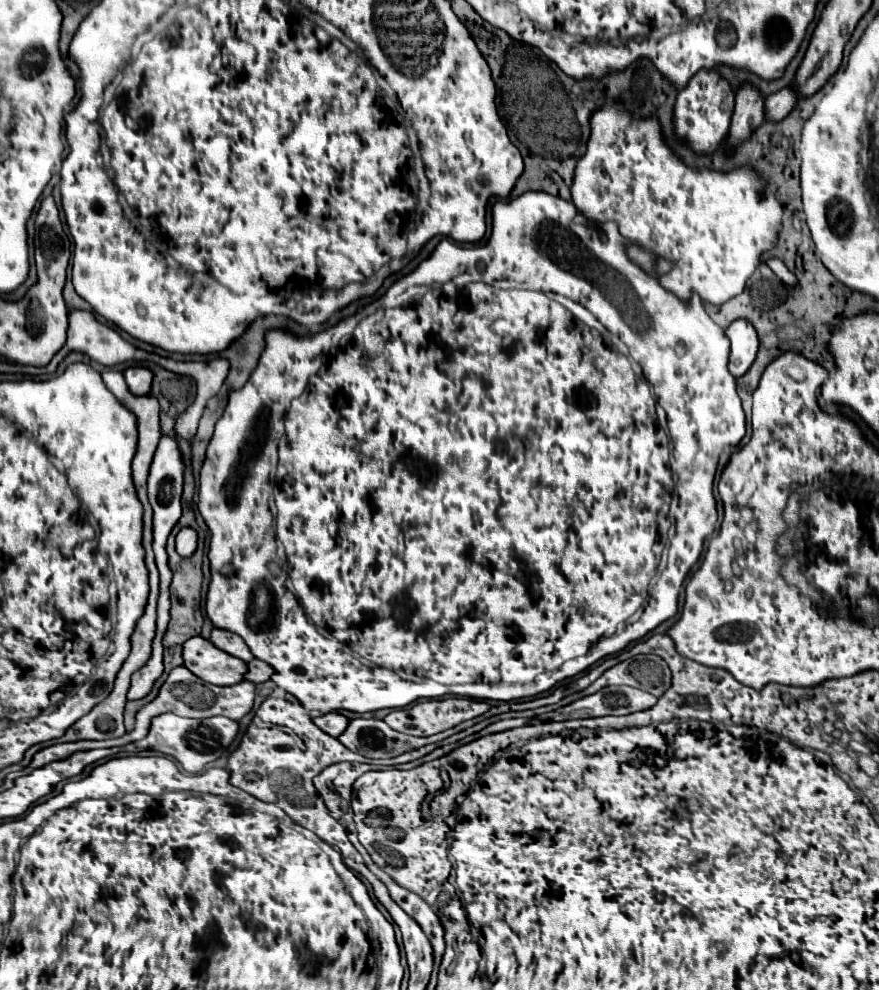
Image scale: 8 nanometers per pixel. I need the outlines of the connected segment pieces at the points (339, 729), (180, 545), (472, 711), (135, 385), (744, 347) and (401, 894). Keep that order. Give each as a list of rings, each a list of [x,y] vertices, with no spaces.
[[[336,712],[316,716],[312,722],[314,722],[314,724],[316,724],[320,730],[324,730],[326,734],[330,734],[330,736],[334,736],[334,738],[338,738],[338,736],[340,736],[340,734],[346,730],[346,726],[348,726],[346,716],[336,714]]]
[[[182,528],[182,530],[176,534],[176,552],[178,552],[182,558],[188,558],[188,556],[194,554],[196,542],[198,542],[196,530],[192,530],[192,528]]]
[[[444,698],[414,704],[410,708],[392,710],[384,720],[392,724],[394,730],[412,736],[432,736],[444,732],[464,720],[476,718],[488,710],[486,702],[470,698]]]
[[[134,366],[134,368],[128,368],[124,372],[124,380],[134,396],[146,396],[150,392],[150,386],[152,386],[152,372],[146,368]]]
[[[734,320],[726,328],[726,338],[730,340],[730,356],[728,356],[728,370],[734,378],[740,378],[748,372],[756,358],[758,350],[758,336],[750,322]]]
[[[376,870],[376,874],[378,874],[380,880],[386,884],[386,888],[388,888],[388,892],[390,892],[392,900],[394,900],[408,916],[412,916],[412,918],[420,924],[420,928],[424,930],[424,934],[428,936],[428,940],[430,940],[430,944],[432,944],[432,948],[434,948],[434,960],[436,960],[436,964],[440,964],[446,944],[444,944],[444,928],[442,928],[442,922],[440,922],[438,914],[436,914],[418,894],[414,894],[414,892],[410,892],[410,890],[404,890],[404,888],[398,886],[388,874],[384,874],[384,872],[380,872],[380,870]]]

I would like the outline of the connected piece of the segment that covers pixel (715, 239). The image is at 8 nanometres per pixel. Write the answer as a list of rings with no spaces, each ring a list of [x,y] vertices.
[[[610,104],[594,112],[590,126],[592,136],[588,140],[588,150],[584,158],[578,162],[572,184],[572,202],[580,210],[576,222],[588,218],[600,224],[616,222],[620,234],[626,240],[636,242],[636,246],[630,246],[628,256],[634,262],[638,262],[638,266],[642,266],[646,272],[654,270],[656,256],[670,260],[672,270],[664,274],[660,282],[670,292],[674,290],[674,294],[682,300],[688,300],[692,290],[696,290],[704,302],[720,306],[732,296],[740,294],[746,286],[746,280],[756,270],[760,254],[770,250],[778,240],[782,206],[776,200],[774,188],[768,182],[764,182],[760,174],[754,172],[750,166],[740,166],[726,174],[714,170],[696,172],[688,168],[664,144],[656,118],[630,120],[622,104]]]

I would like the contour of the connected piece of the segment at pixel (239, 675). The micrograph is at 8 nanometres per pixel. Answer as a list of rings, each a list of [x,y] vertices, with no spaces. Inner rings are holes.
[[[200,636],[190,638],[184,642],[184,666],[210,684],[230,686],[244,680],[246,664],[222,650],[218,650],[210,640],[204,640]]]

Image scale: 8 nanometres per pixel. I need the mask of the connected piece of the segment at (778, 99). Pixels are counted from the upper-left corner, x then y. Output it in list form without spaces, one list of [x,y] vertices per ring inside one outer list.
[[[786,86],[786,88],[778,90],[776,94],[770,94],[766,98],[764,120],[766,122],[780,122],[782,118],[786,118],[786,114],[790,114],[790,110],[794,110],[796,102],[798,102],[798,94],[792,90],[792,86]]]

